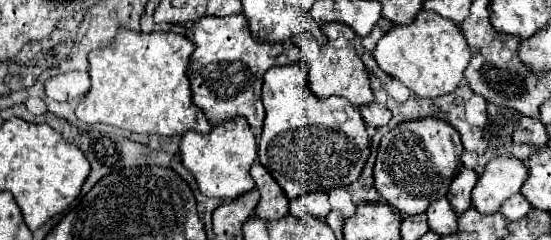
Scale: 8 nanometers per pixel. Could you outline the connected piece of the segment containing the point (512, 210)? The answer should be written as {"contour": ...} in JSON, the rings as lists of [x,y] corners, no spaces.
{"contour":[[[514,194],[510,200],[506,200],[506,202],[502,204],[502,208],[500,208],[498,212],[500,212],[502,216],[506,216],[506,220],[520,220],[522,216],[528,214],[530,208],[532,208],[532,206],[528,204],[528,200],[526,200],[524,196]]]}

